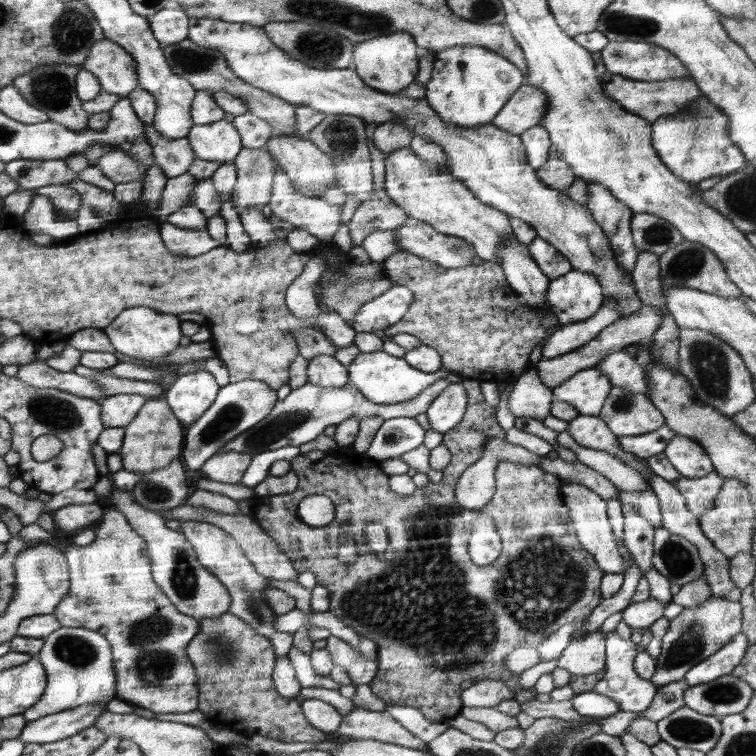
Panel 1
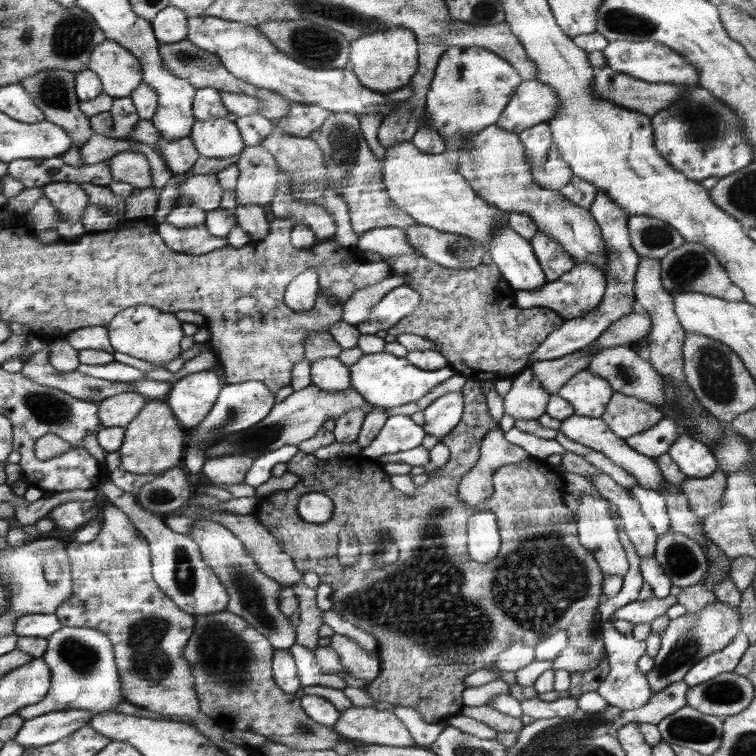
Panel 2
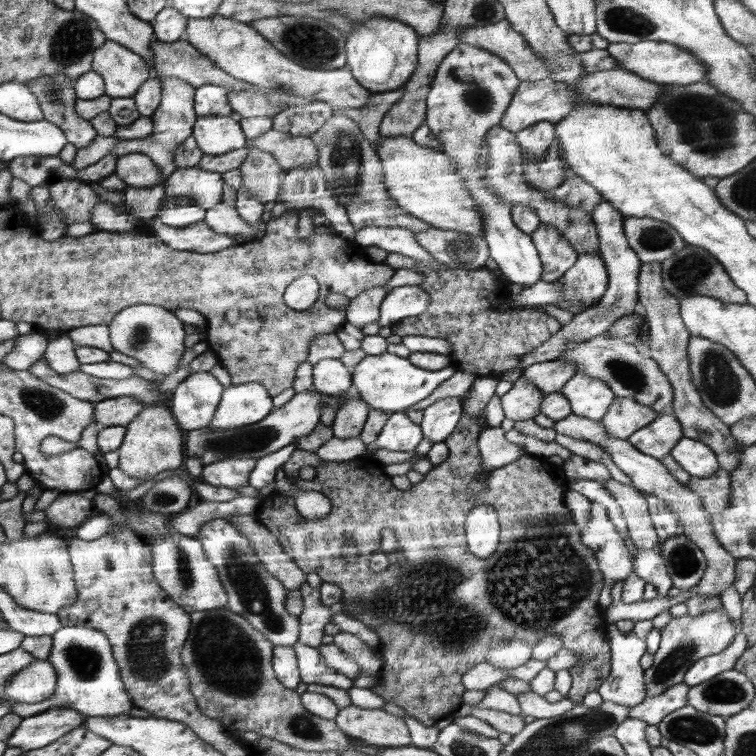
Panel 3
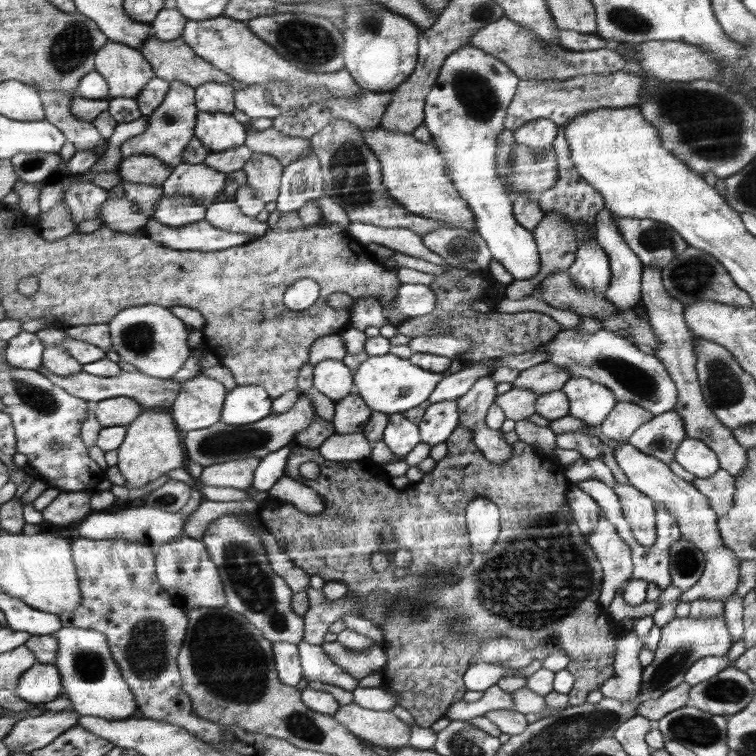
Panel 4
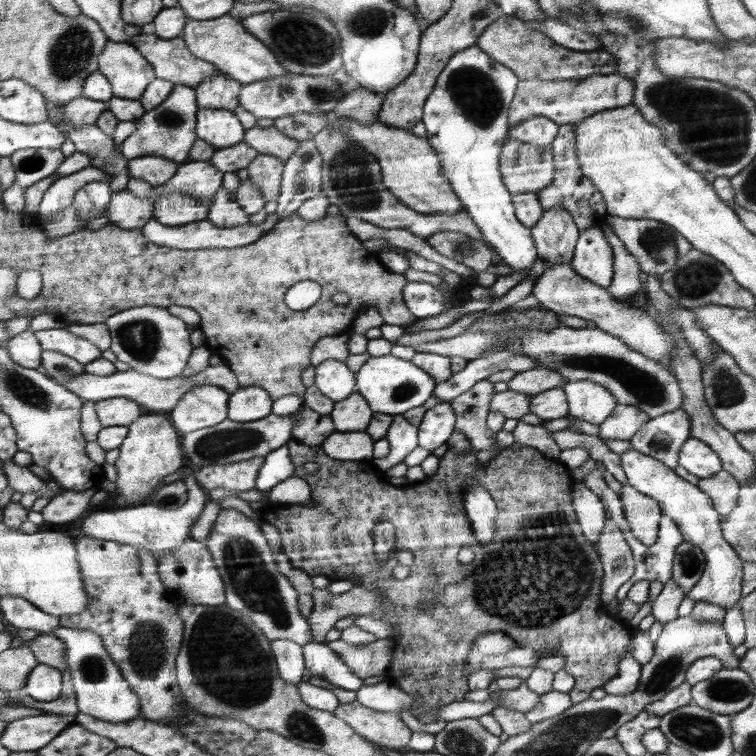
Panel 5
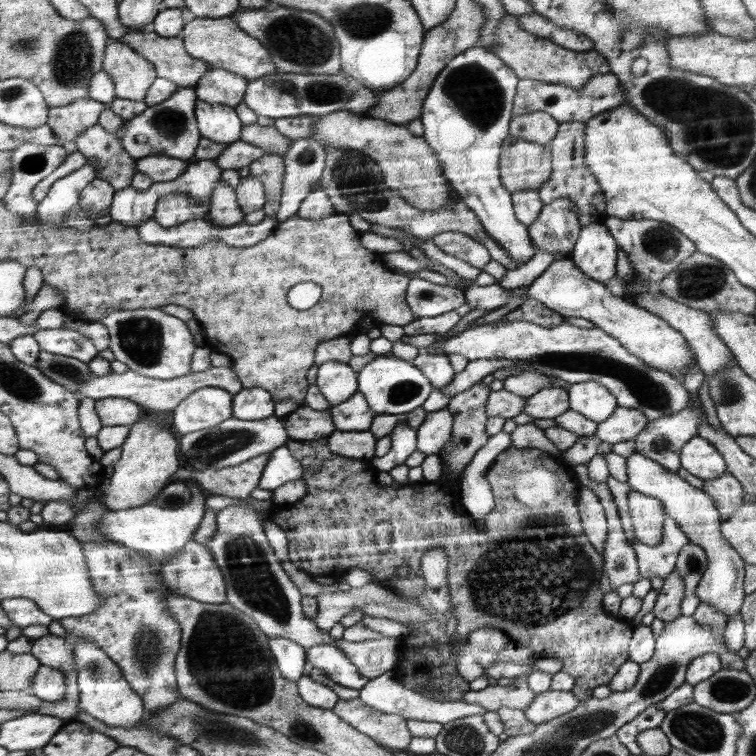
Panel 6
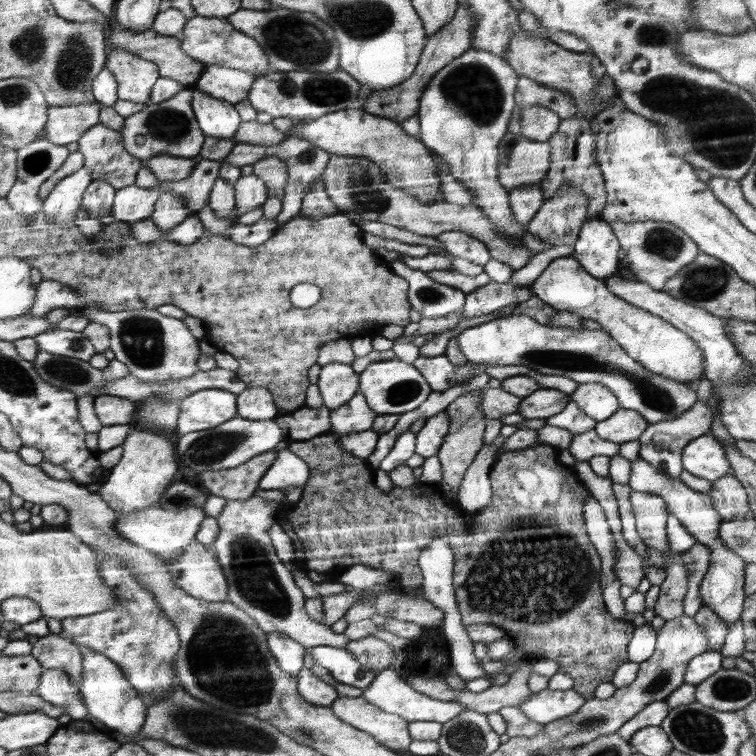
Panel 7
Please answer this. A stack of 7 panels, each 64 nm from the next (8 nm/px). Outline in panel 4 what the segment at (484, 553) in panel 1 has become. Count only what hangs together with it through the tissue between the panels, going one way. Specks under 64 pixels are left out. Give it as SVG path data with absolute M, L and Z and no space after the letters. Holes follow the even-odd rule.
M474 497L466 507L469 523L470 549L473 552L488 552L496 544L500 532L499 508L486 497Z

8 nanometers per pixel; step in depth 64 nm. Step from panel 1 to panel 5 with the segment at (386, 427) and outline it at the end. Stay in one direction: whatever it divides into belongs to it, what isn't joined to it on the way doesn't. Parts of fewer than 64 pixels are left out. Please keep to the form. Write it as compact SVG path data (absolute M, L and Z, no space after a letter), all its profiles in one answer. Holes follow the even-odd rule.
M392 415L392 417L394 420L384 439L388 441L390 451L388 455L375 459L375 463L383 471L400 464L414 448L418 447L418 427L410 424L410 421L407 421L402 415Z

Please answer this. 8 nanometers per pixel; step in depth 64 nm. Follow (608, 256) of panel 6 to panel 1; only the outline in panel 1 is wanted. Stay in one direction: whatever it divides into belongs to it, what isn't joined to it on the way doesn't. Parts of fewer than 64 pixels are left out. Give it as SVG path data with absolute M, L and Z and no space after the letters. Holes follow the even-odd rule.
M572 270L549 282L544 293L544 302L558 317L559 326L562 326L595 315L604 306L604 294L598 276Z

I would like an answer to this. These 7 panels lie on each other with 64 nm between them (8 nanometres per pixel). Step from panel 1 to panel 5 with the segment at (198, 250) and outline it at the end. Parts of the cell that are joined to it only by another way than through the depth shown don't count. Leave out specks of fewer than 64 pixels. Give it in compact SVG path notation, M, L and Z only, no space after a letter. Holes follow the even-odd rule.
M276 213L269 214L265 221L258 225L249 226L235 226L232 228L220 228L214 226L208 219L196 221L187 225L180 225L177 227L166 226L158 219L152 219L145 227L144 236L148 238L152 243L158 243L164 246L176 247L179 249L206 249L216 247L240 247L246 246L256 242L260 237L266 235L273 226L279 221Z

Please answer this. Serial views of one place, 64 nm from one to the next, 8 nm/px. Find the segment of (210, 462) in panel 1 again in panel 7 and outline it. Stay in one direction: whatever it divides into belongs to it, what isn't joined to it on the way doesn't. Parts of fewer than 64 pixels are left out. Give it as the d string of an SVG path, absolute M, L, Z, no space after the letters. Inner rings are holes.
M276 450L266 451L240 466L226 470L208 470L198 475L210 495L222 496L227 500L246 500L259 488L260 479L274 460Z

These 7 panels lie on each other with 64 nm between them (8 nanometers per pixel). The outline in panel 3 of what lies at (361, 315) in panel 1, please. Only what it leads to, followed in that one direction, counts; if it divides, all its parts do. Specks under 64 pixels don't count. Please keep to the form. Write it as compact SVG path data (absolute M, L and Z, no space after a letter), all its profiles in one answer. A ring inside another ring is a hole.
M404 285L394 287L380 304L377 311L380 320L362 328L365 335L378 333L383 326L392 326L401 318L418 316L428 308L428 292L418 286Z

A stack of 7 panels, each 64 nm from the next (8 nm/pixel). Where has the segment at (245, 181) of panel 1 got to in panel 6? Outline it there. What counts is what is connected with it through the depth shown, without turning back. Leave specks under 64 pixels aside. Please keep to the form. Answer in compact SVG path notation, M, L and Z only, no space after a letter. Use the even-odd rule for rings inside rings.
M276 154L262 156L258 161L249 165L250 175L262 182L266 201L280 201L284 181L285 165L283 158Z

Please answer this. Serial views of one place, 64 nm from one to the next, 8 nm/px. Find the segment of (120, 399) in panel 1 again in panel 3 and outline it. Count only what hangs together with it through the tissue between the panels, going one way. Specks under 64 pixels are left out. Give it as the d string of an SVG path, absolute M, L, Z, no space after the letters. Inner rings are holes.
M132 396L109 399L96 404L96 419L107 427L128 427L141 415L145 408L146 404Z

